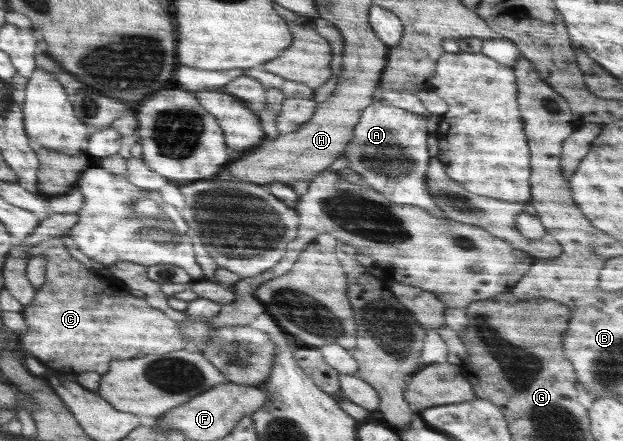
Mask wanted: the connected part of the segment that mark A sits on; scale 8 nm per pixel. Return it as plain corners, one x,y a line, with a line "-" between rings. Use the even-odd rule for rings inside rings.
383,99
373,101
363,110
362,117
355,125
353,138
345,145
342,155
349,162
348,168
357,172
366,186
385,195
389,203
419,206
429,214
437,214
441,208
433,204
433,198
425,186
425,172
429,166
429,134
425,124
427,122
421,114
409,112
-
395,148
399,152
395,152

